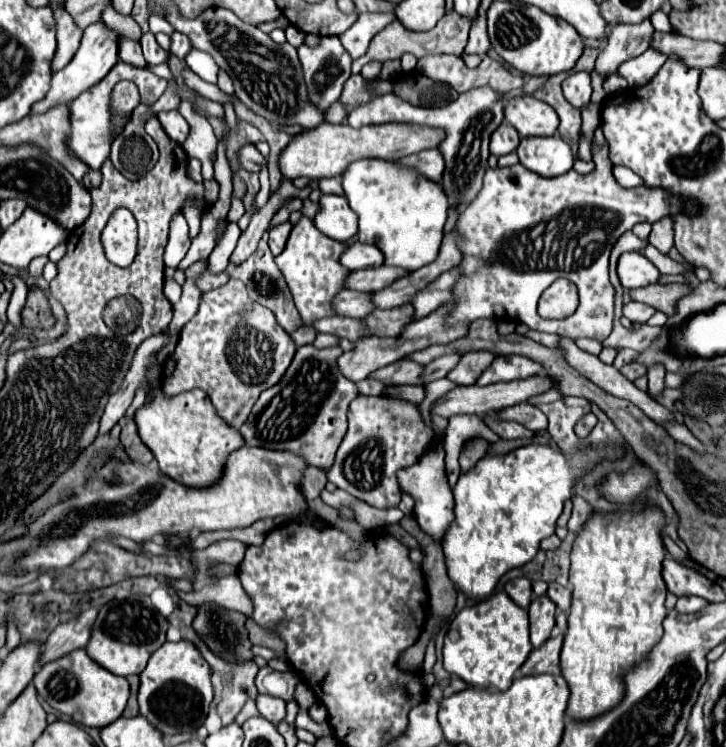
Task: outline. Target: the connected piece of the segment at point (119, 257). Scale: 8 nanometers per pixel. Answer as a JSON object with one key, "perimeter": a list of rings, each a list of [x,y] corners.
{"perimeter":[[[125,208],[117,209],[110,217],[101,234],[105,255],[117,267],[127,267],[135,259],[135,217]]]}

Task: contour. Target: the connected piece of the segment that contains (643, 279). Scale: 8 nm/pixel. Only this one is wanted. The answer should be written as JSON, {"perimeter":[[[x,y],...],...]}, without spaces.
{"perimeter":[[[629,251],[619,257],[617,273],[621,279],[621,285],[625,289],[635,289],[635,287],[647,287],[651,283],[657,283],[661,273],[657,267],[641,253]]]}

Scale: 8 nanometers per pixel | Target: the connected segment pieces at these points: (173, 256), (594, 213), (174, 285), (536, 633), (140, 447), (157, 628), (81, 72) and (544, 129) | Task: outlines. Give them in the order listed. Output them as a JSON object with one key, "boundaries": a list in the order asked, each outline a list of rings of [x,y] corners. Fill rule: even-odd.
{"boundaries":[[[[177,215],[171,221],[171,233],[169,233],[169,243],[165,249],[165,265],[171,269],[179,267],[179,261],[185,257],[185,253],[189,251],[189,227],[183,215]]],[[[607,145],[605,147],[595,148],[592,152],[592,159],[597,165],[593,173],[589,175],[579,175],[577,171],[567,171],[559,177],[551,177],[551,179],[545,179],[545,177],[539,177],[537,173],[525,169],[523,165],[513,165],[513,167],[503,167],[503,169],[489,169],[485,173],[485,179],[483,179],[483,187],[479,191],[479,195],[475,197],[475,201],[471,201],[471,205],[459,215],[459,221],[457,221],[457,227],[455,231],[461,233],[461,251],[463,251],[463,277],[459,279],[459,283],[455,285],[455,313],[453,317],[449,319],[451,323],[453,321],[463,321],[463,323],[471,323],[475,321],[477,317],[487,317],[487,319],[493,319],[497,321],[497,317],[500,319],[510,319],[516,322],[525,323],[529,325],[529,329],[535,329],[535,331],[545,331],[545,333],[555,333],[555,335],[563,335],[563,337],[569,337],[569,339],[579,339],[579,337],[591,337],[591,339],[597,339],[597,341],[605,341],[611,333],[611,327],[613,327],[613,303],[615,303],[615,289],[613,285],[609,283],[609,251],[613,247],[613,243],[625,233],[629,231],[635,223],[641,223],[641,221],[647,221],[647,223],[655,223],[655,221],[661,221],[663,217],[669,217],[669,215],[677,215],[677,213],[687,213],[691,215],[693,209],[695,209],[695,203],[689,201],[689,199],[683,199],[671,191],[665,191],[665,189],[651,189],[651,187],[635,187],[635,189],[625,189],[621,187],[615,177],[613,177],[612,168],[613,164],[609,159],[609,151],[607,151]],[[559,277],[565,277],[569,281],[573,281],[579,289],[579,309],[567,317],[567,319],[541,319],[537,315],[537,301],[541,297],[541,293]]],[[[165,279],[163,291],[165,291],[165,297],[167,297],[171,303],[177,303],[179,297],[181,297],[181,285],[179,285],[175,279]]],[[[545,595],[535,597],[531,601],[527,613],[529,613],[529,631],[533,649],[543,645],[551,637],[551,631],[555,627],[555,611],[557,611],[555,603]]],[[[133,415],[131,417],[123,417],[119,421],[119,425],[121,425],[121,445],[127,451],[127,455],[131,457],[131,461],[135,461],[139,465],[149,465],[153,461],[153,453],[141,441]]],[[[129,595],[123,601],[111,601],[99,609],[85,651],[95,663],[113,675],[139,675],[145,669],[151,653],[165,643],[167,627],[167,619],[153,607],[147,595]]],[[[97,21],[97,23],[89,25],[83,33],[81,47],[75,53],[73,61],[67,63],[61,71],[53,73],[53,79],[51,79],[53,83],[51,83],[51,89],[49,89],[47,97],[33,105],[31,115],[39,113],[39,111],[47,111],[51,105],[57,105],[57,103],[71,103],[75,97],[79,97],[91,85],[101,81],[111,71],[111,67],[119,61],[119,39],[121,39],[121,35],[117,31],[113,31],[111,27],[107,27],[103,21]]],[[[533,95],[513,97],[505,105],[505,121],[513,125],[521,137],[555,135],[559,117],[553,107],[535,99]]]]}

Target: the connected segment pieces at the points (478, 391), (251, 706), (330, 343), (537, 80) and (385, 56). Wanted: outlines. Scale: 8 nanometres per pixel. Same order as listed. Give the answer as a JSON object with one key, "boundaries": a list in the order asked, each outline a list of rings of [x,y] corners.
{"boundaries":[[[[533,375],[533,377],[527,377],[527,379],[519,379],[519,381],[511,381],[511,383],[493,383],[493,385],[487,385],[487,387],[479,387],[479,385],[469,385],[469,387],[455,387],[453,391],[449,391],[445,397],[441,397],[433,407],[431,411],[449,419],[451,415],[455,413],[477,413],[479,417],[491,413],[491,411],[501,411],[505,407],[511,407],[511,405],[517,405],[517,403],[523,403],[535,395],[541,395],[549,389],[555,389],[555,383],[549,375]]],[[[249,699],[239,715],[237,715],[235,721],[238,725],[241,726],[247,719],[254,716],[260,716],[260,713],[256,707],[256,701],[253,699]]],[[[319,333],[313,345],[315,345],[317,349],[325,349],[325,347],[335,347],[335,345],[339,345],[339,337],[335,337],[335,335],[327,335],[327,333]]],[[[535,76],[535,77],[526,77],[524,78],[524,85],[522,90],[525,94],[532,94],[535,90],[540,88],[548,79],[548,76]]],[[[449,11],[431,31],[423,31],[423,33],[415,33],[415,31],[407,31],[399,21],[393,21],[391,25],[387,25],[381,33],[377,33],[375,39],[371,39],[371,45],[367,49],[367,53],[359,59],[353,61],[353,73],[359,73],[361,67],[369,61],[389,61],[389,59],[399,59],[403,53],[413,53],[415,57],[425,57],[425,55],[435,55],[435,53],[451,53],[451,55],[461,55],[465,45],[467,45],[467,33],[471,27],[471,19],[459,15],[457,11]]]]}

